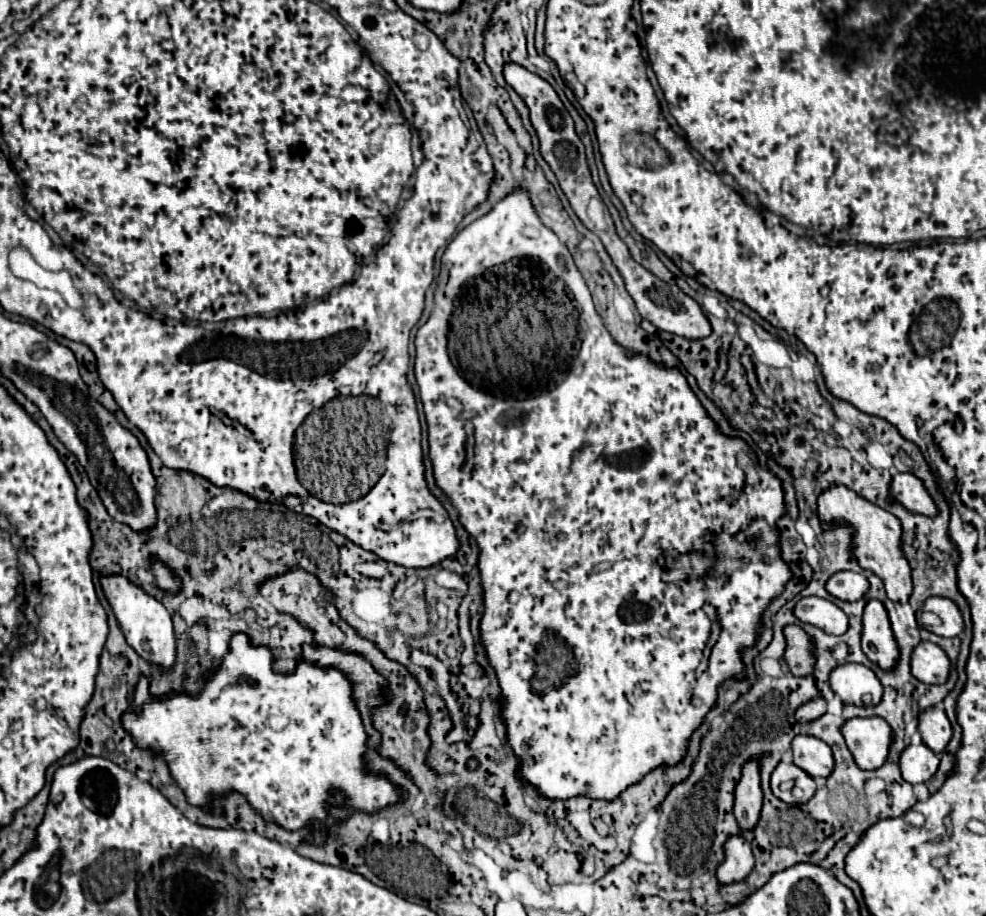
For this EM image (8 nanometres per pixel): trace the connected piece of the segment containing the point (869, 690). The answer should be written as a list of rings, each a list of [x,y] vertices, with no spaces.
[[[845,663],[841,667],[835,667],[829,675],[831,689],[845,701],[845,703],[855,703],[863,705],[863,695],[873,697],[873,705],[881,701],[883,687],[877,679],[877,675],[861,665],[861,663]]]

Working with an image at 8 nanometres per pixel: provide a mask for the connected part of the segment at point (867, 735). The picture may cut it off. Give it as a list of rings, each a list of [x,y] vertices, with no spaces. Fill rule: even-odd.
[[[853,717],[841,725],[841,735],[861,769],[877,769],[885,763],[891,745],[891,727],[881,717]]]

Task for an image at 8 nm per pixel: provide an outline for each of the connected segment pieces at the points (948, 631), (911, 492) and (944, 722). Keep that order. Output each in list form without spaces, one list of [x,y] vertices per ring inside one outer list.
[[[929,597],[929,599],[923,603],[921,609],[939,615],[941,625],[937,625],[937,627],[927,627],[927,629],[933,631],[935,635],[955,637],[955,635],[959,635],[959,633],[963,631],[961,611],[959,611],[959,607],[957,607],[951,599],[945,599],[945,597]]]
[[[911,473],[893,475],[891,485],[889,485],[889,495],[897,503],[901,503],[907,511],[929,515],[929,517],[933,517],[937,513],[933,499],[929,497],[929,493],[921,485],[921,481]]]
[[[941,705],[929,707],[929,711],[921,711],[919,733],[923,737],[923,743],[935,753],[945,749],[945,745],[951,739],[951,723]]]

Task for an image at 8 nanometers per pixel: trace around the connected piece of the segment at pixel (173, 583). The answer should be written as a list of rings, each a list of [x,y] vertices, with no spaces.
[[[155,563],[155,565],[151,567],[151,571],[153,571],[153,577],[155,577],[157,587],[167,589],[167,591],[177,591],[177,589],[179,589],[179,579],[177,579],[165,565]]]

